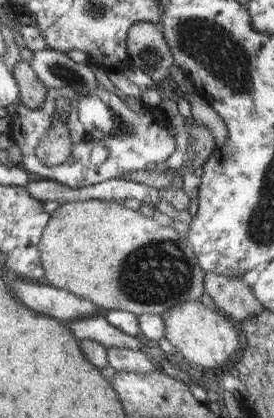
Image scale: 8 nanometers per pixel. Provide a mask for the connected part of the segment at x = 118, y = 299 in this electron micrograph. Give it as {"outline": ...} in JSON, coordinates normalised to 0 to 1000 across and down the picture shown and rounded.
{"outline":[[[307,478],[274,481],[263,486],[226,486],[219,495],[186,507],[182,526],[161,548],[153,572],[142,579],[142,596],[150,598],[150,629],[168,646],[168,665],[161,665],[161,679],[175,679],[204,689],[234,689],[248,699],[263,699],[310,718],[328,718],[365,742],[456,742],[478,746],[496,756],[518,751],[591,751],[602,742],[635,737],[657,727],[708,720],[734,720],[734,708],[748,699],[745,689],[745,658],[748,646],[730,641],[719,624],[719,612],[693,589],[690,577],[672,565],[657,565],[657,555],[646,555],[620,538],[591,541],[580,531],[555,524],[555,519],[526,517],[511,505],[478,498],[460,498],[449,483],[423,481],[372,481],[372,478]]]}

